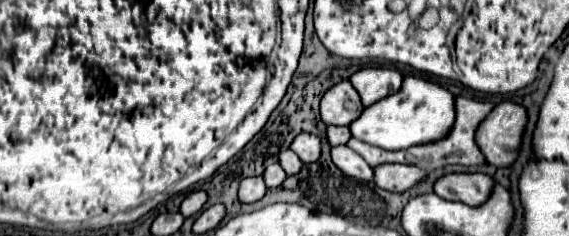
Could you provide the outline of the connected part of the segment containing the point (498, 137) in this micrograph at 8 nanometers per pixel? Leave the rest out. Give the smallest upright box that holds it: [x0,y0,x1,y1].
[477,102,527,168]

